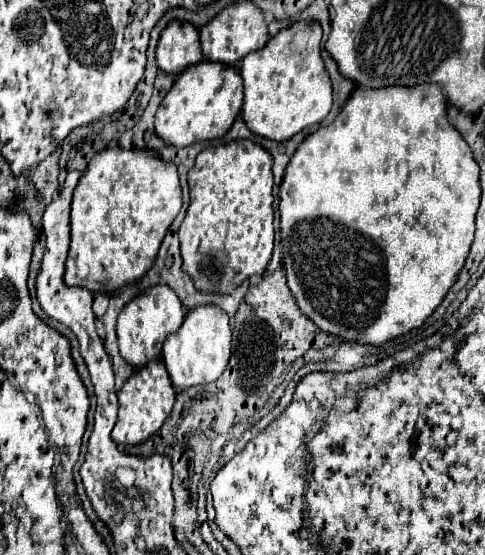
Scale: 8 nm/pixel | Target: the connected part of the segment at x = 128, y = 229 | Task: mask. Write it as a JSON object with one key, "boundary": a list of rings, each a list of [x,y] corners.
{"boundary":[[[103,149],[91,161],[79,185],[73,193],[71,203],[71,247],[65,261],[63,281],[69,287],[85,287],[91,293],[113,295],[121,287],[139,281],[153,265],[161,241],[181,209],[181,183],[177,167],[163,161],[151,151],[139,149]]]}

